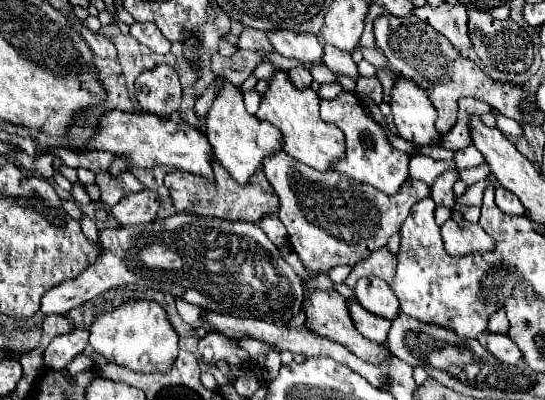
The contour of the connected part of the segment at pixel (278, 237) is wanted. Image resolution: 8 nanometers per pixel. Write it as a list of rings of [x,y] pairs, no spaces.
[[[266,215],[266,217],[262,217],[262,219],[258,221],[258,227],[260,227],[262,231],[266,231],[266,237],[268,237],[272,243],[276,243],[276,247],[286,245],[286,239],[288,239],[286,227],[282,227],[282,221],[280,221],[276,215]]]

